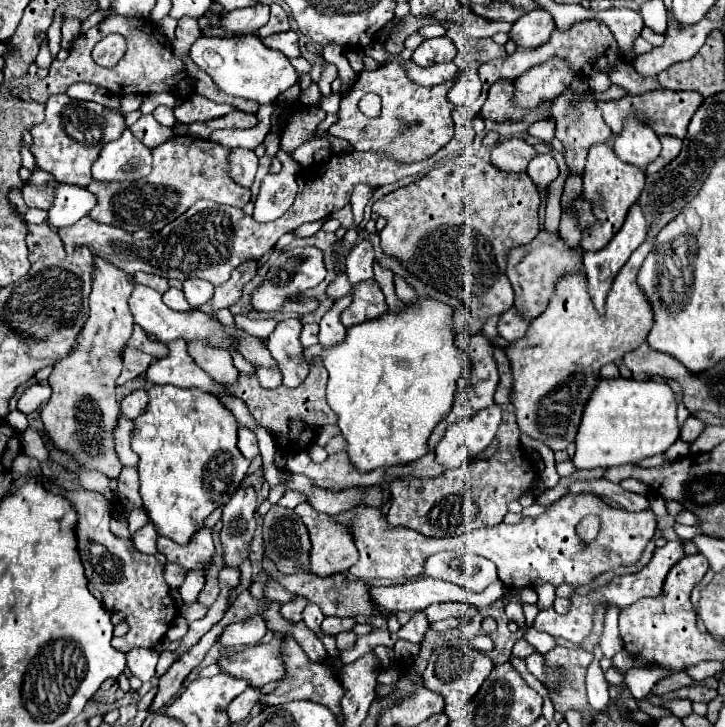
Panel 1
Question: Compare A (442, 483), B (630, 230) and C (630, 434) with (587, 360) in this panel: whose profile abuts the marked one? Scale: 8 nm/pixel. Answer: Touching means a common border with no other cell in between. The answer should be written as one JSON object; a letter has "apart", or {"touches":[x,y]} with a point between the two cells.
{"A":{"touches":[517,423]},"B":{"touches":[611,282]},"C":{"touches":[585,407]}}

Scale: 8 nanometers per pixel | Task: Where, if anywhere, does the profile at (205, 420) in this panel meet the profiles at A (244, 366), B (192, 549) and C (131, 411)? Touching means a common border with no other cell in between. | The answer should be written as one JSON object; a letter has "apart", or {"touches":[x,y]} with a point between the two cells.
{"A":"apart","B":{"touches":[176,541]},"C":{"touches":[145,406]}}

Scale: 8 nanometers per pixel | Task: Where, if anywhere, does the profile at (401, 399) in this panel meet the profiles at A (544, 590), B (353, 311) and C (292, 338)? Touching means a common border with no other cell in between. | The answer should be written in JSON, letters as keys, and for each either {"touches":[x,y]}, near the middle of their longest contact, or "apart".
{"A":"apart","B":{"touches":[368,319]},"C":{"touches":[304,359]}}

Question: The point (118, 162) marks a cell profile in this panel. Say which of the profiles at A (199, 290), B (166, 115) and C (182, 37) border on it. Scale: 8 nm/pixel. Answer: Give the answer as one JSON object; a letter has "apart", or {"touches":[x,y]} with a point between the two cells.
{"A":"apart","B":"apart","C":"apart"}

